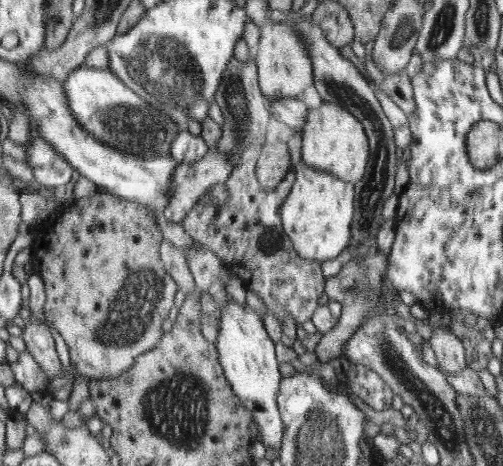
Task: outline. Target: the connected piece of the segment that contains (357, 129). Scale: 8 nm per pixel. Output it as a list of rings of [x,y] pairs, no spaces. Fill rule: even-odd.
[[[325,103],[317,109],[309,109],[307,122],[303,124],[301,161],[319,170],[339,176],[342,180],[356,184],[365,177],[370,157],[369,136],[362,120],[349,114],[339,105]]]

